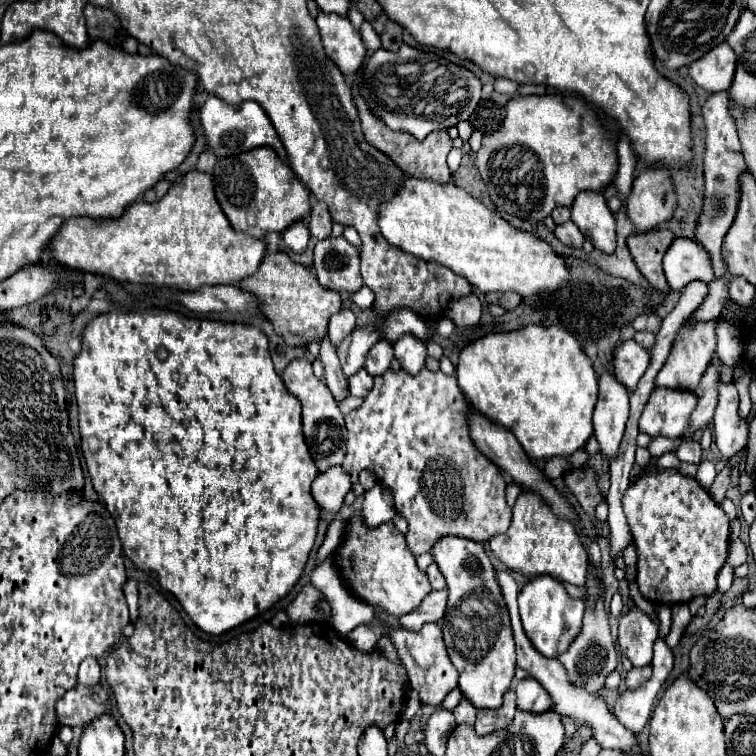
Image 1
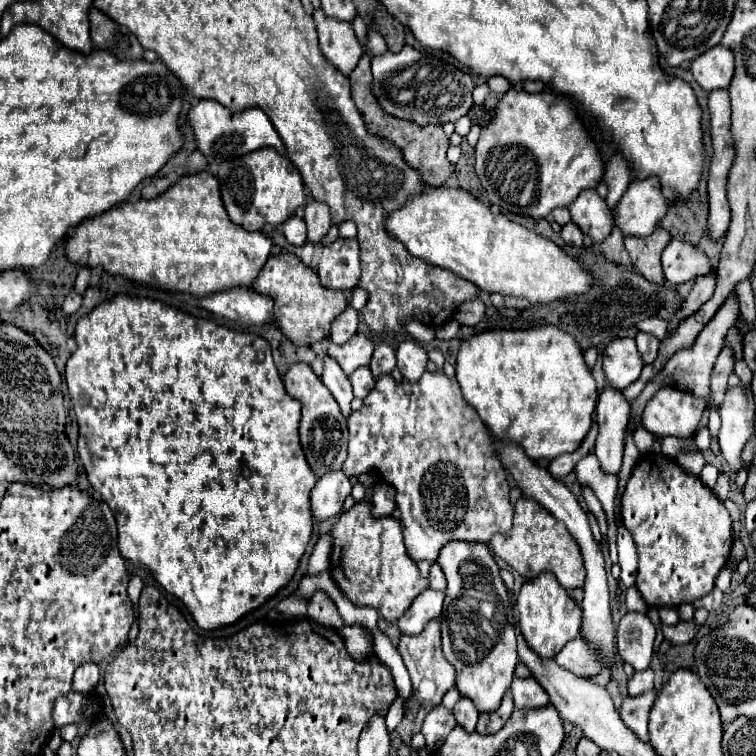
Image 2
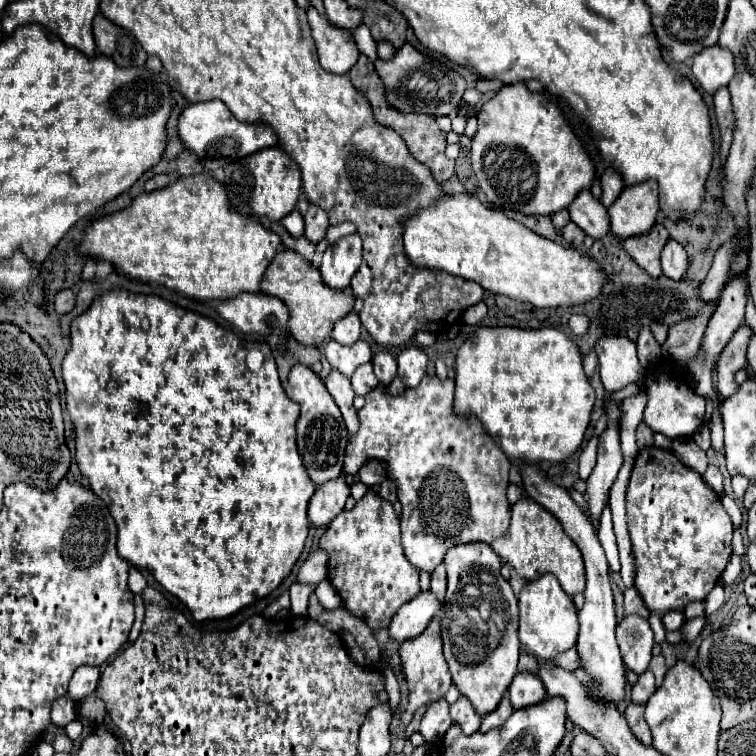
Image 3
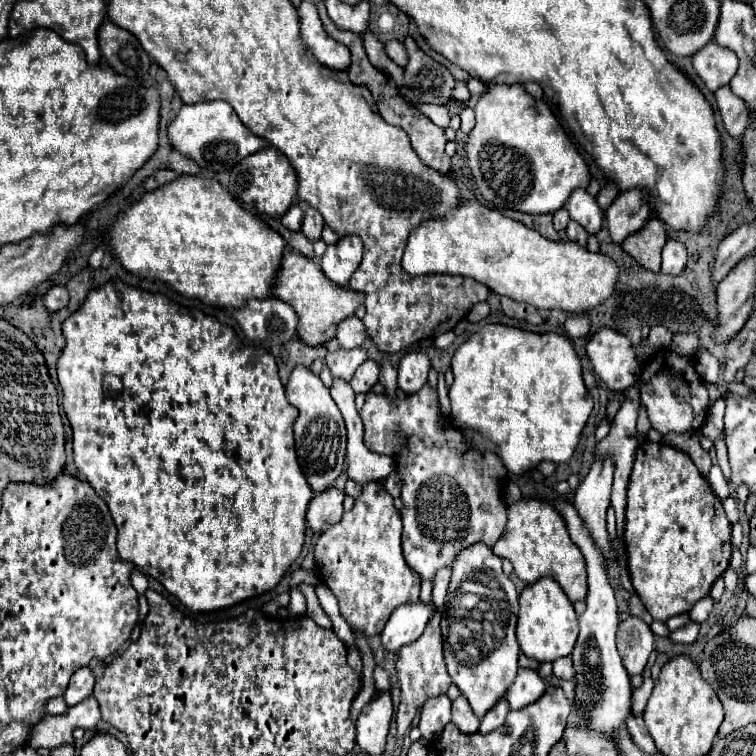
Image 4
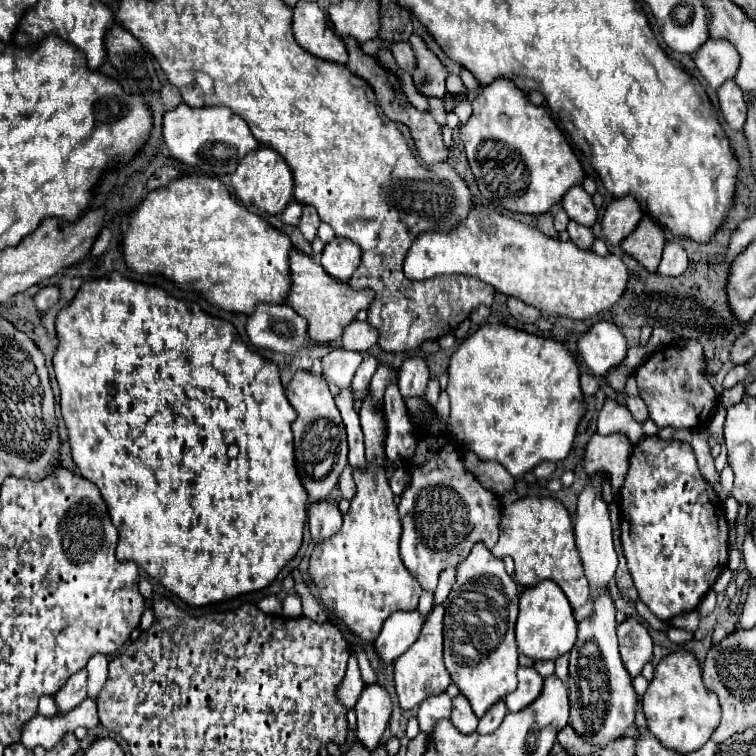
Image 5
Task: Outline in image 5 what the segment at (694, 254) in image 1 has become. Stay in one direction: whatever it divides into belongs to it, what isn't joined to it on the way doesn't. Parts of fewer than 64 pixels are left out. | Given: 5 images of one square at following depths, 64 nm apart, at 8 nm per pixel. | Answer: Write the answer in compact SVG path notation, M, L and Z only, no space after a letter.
M674 240L666 242L658 274L660 276L680 276L680 274L686 272L686 268L688 268L686 250L678 242L674 242Z

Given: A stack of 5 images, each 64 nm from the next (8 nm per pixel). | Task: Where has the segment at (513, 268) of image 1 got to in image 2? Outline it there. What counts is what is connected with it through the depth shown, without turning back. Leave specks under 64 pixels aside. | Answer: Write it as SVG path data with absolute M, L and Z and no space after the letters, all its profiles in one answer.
M426 186L424 192L410 196L404 206L394 210L388 220L384 220L384 228L400 240L412 256L446 268L484 292L518 296L540 304L580 294L592 284L588 272L580 268L580 262L552 244L552 240L510 222L502 214L492 214L488 206L462 188Z

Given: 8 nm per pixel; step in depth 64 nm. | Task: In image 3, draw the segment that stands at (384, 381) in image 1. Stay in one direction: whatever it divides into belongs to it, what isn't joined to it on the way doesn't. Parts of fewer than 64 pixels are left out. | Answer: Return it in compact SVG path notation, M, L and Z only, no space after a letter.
M426 374L416 388L406 388L400 396L388 394L388 386L380 382L368 392L366 404L356 416L360 428L348 440L344 472L358 474L370 460L382 460L386 464L386 476L398 486L398 500L402 504L402 546L410 564L418 570L432 572L436 564L444 562L444 552L452 548L452 544L490 544L496 536L502 536L508 530L510 502L506 498L506 488L510 462L474 414L464 416L454 410L454 380L440 380L438 376Z

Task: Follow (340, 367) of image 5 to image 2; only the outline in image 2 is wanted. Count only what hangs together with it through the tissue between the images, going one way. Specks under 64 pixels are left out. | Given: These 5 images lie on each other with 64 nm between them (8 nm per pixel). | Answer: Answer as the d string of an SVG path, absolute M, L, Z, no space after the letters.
M356 334L356 336L352 336L352 340L348 340L340 346L336 346L336 344L328 346L328 354L340 364L348 376L356 368L368 364L372 350L374 350L374 342L372 342L372 338L368 338L364 334Z

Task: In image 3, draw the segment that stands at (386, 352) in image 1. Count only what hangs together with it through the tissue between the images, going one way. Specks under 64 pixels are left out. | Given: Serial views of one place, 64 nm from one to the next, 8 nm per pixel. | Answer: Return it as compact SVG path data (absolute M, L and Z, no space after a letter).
M388 350L376 352L374 360L372 360L372 366L374 366L376 378L384 384L390 384L392 378L396 376L396 358Z

